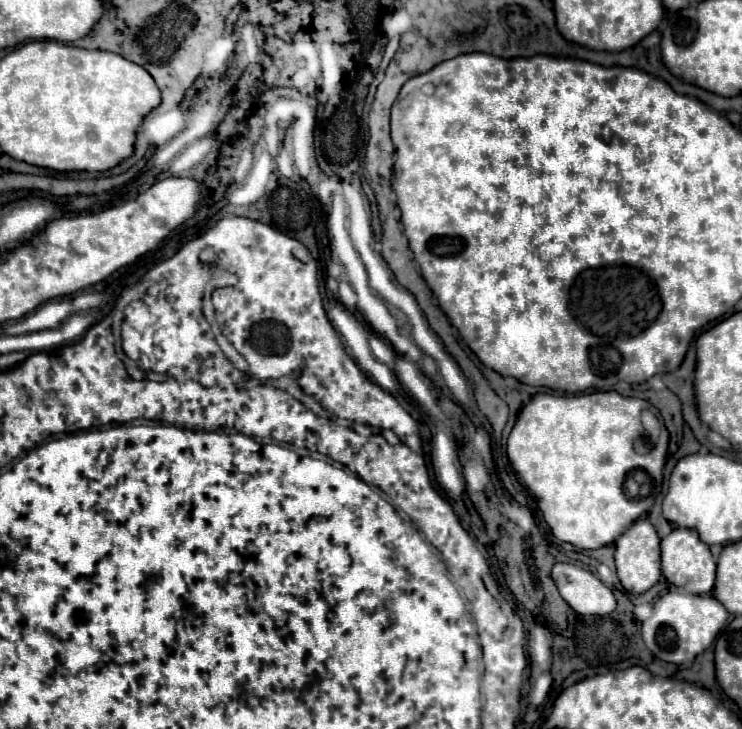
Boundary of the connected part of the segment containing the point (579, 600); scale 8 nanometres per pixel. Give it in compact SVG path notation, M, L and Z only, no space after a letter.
M555 564L551 576L563 600L577 614L605 616L615 610L613 592L593 572L575 564Z

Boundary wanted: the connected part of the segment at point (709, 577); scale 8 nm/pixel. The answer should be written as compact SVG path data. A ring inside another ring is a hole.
M675 528L661 540L661 572L669 584L691 594L709 594L715 584L715 560L709 546L699 540L699 534L693 528Z

